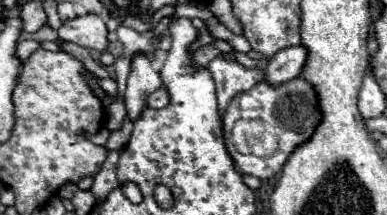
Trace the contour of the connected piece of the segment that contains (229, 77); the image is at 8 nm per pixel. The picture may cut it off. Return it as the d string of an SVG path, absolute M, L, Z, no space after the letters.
M216 57L214 61L210 61L208 71L212 73L212 79L216 83L216 97L218 97L218 105L220 105L220 117L224 115L230 99L238 93L244 93L248 89L252 89L252 85L260 83L264 73L260 67L256 69L246 69L240 63L230 63L222 57Z

